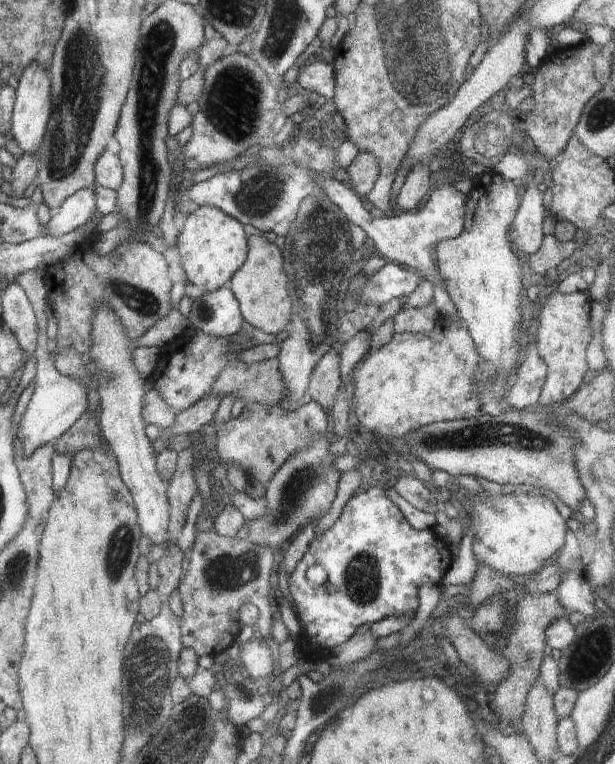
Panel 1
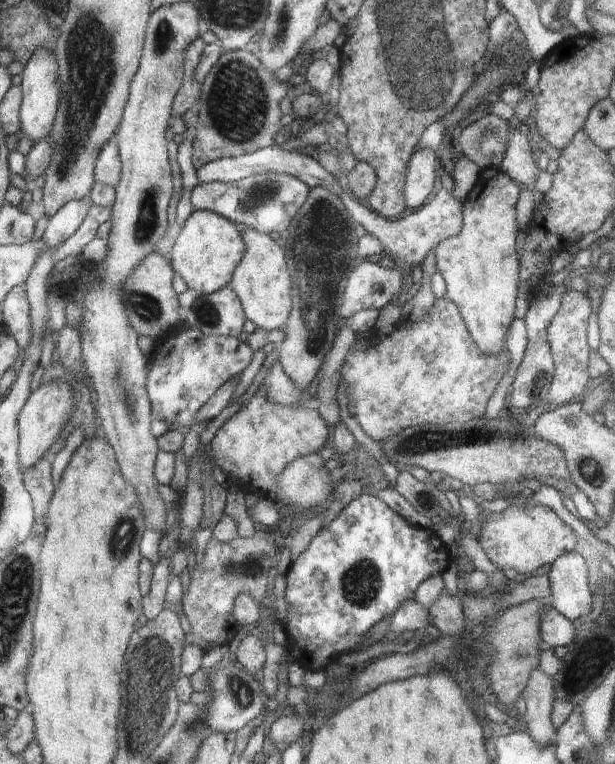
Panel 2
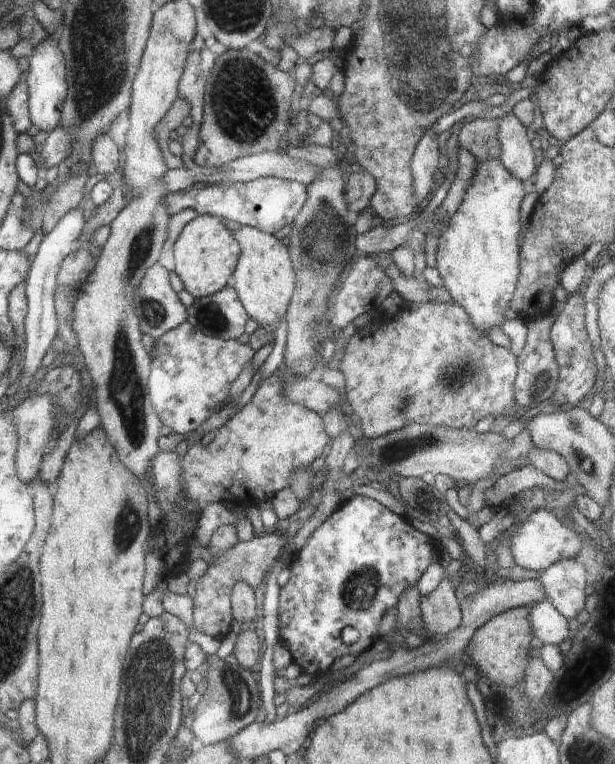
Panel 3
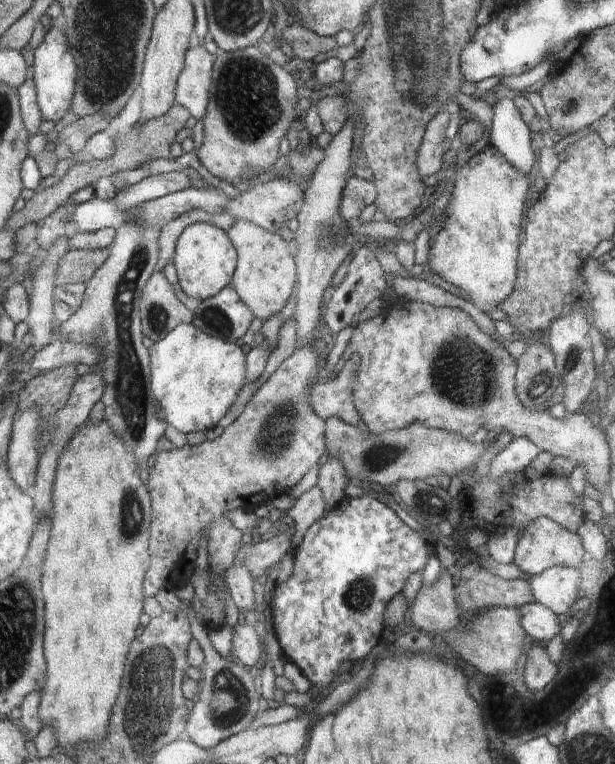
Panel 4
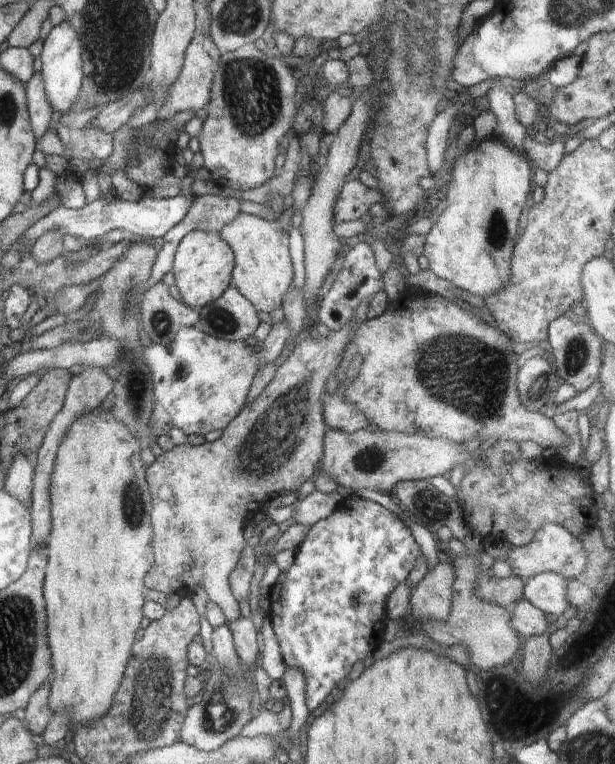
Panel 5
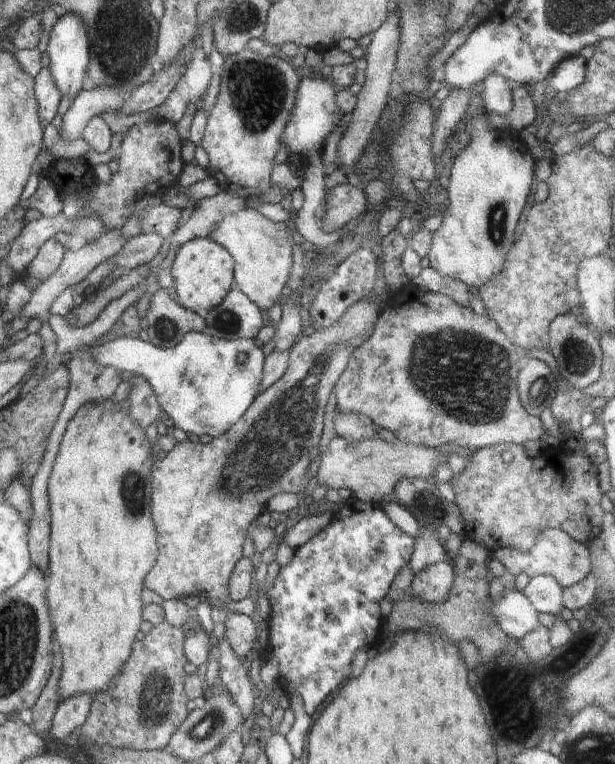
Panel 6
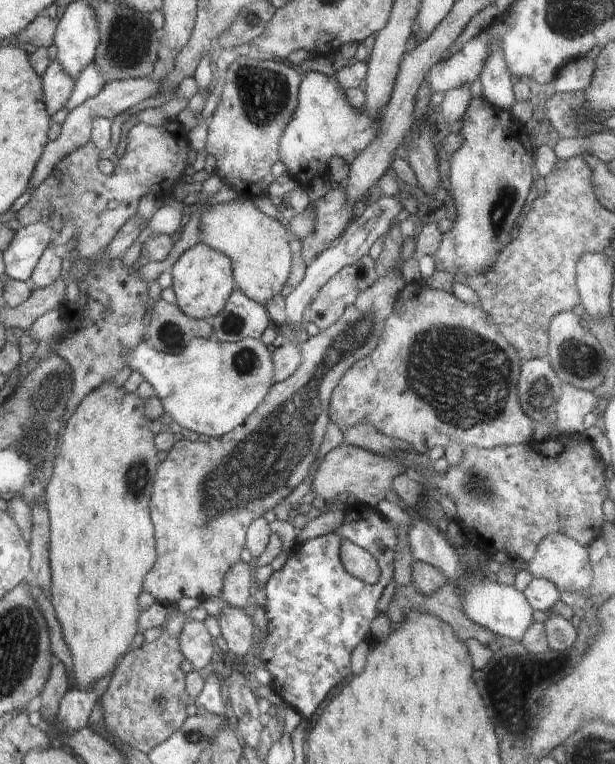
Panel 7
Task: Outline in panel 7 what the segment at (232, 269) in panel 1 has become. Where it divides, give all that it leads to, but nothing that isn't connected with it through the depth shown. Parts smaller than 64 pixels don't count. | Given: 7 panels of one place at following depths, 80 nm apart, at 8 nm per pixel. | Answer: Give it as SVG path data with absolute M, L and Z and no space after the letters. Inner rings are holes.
M204 242L195 244L181 254L170 268L173 278L171 288L176 294L176 304L193 319L208 321L216 317L224 310L230 292L236 288L236 282L232 280L232 269L232 263L225 254Z

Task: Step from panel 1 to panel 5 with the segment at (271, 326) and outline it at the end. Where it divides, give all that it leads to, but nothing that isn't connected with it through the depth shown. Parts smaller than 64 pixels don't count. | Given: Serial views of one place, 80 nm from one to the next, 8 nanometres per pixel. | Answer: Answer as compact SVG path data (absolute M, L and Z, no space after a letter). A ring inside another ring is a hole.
M240 212L218 233L236 255L233 283L264 316L280 307L280 300L292 282L292 260L288 254L288 234L274 230L270 221Z

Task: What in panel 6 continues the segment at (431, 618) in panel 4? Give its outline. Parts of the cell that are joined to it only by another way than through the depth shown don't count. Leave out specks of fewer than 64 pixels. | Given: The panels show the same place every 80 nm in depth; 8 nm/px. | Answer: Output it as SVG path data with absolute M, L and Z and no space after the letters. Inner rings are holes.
M434 563L413 575L410 594L429 603L441 603L455 577L453 565Z

